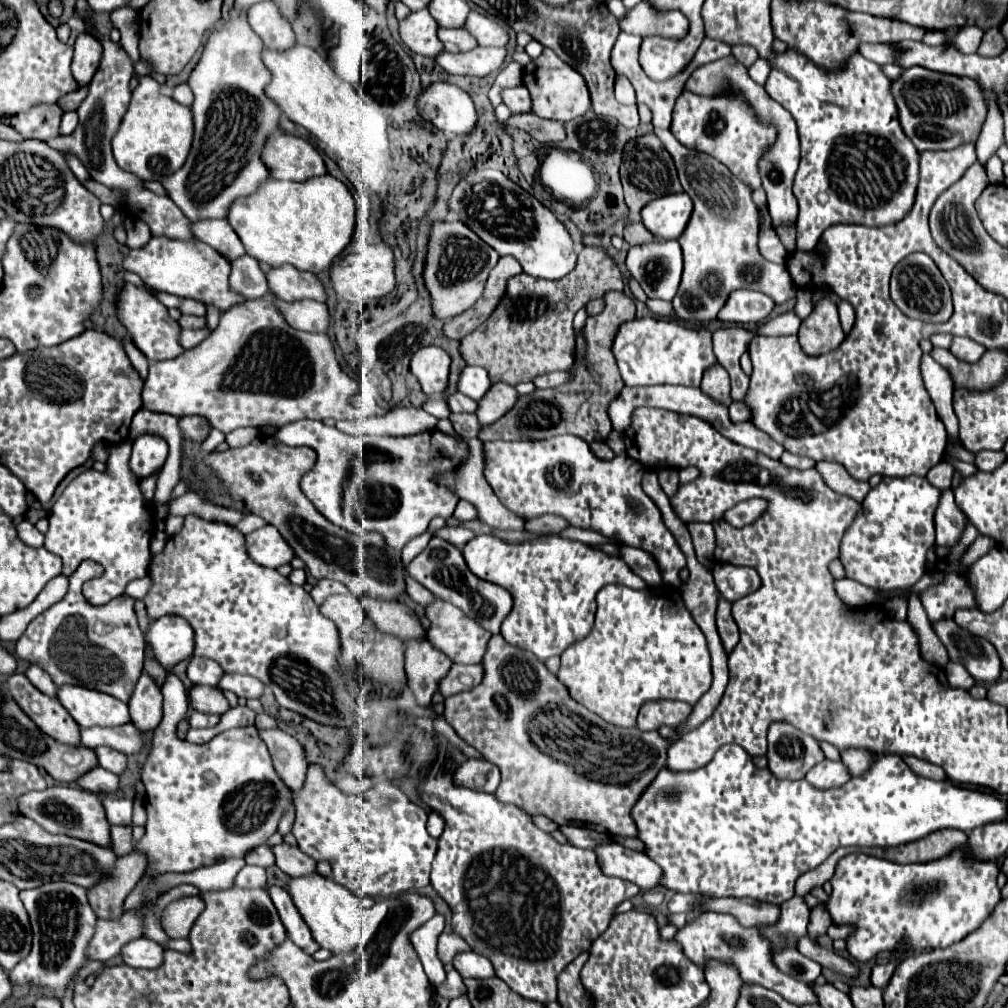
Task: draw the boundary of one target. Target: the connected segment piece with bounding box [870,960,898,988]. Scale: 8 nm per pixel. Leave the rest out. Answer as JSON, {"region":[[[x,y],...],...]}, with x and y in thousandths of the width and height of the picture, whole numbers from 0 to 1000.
{"region":[[[885,952],[883,956],[879,956],[879,958],[867,958],[865,960],[865,966],[863,966],[863,974],[865,974],[865,978],[869,978],[869,980],[877,980],[879,976],[881,976],[881,972],[883,972],[883,968],[885,968],[885,964],[887,964],[887,960],[889,960],[889,952]]]}

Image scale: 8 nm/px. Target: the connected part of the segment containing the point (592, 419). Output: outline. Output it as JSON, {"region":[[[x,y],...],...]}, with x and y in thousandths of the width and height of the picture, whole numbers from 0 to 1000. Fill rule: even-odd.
{"region":[[[603,290],[599,294],[601,306],[593,313],[583,313],[577,333],[581,337],[581,351],[579,355],[569,357],[565,363],[565,375],[560,383],[544,385],[544,387],[530,387],[524,393],[516,393],[510,401],[508,409],[502,409],[496,419],[486,421],[478,425],[476,437],[540,437],[554,431],[569,431],[575,433],[581,438],[599,438],[607,427],[605,415],[603,415],[603,401],[613,393],[619,379],[615,375],[609,351],[607,351],[607,339],[611,333],[611,327],[617,319],[631,315],[631,304],[627,296],[623,296],[617,290]],[[581,387],[579,401],[571,399],[571,391]]]}

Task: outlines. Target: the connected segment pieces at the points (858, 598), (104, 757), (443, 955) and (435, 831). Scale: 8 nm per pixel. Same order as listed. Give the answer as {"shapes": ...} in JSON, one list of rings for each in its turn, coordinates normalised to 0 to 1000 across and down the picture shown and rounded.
{"shapes":[[[[841,573],[827,575],[827,585],[831,587],[831,593],[843,601],[863,601],[867,595],[867,587],[863,583],[857,583],[853,577]]],[[[99,740],[95,744],[95,750],[97,750],[97,756],[101,762],[105,762],[107,766],[113,766],[113,768],[121,768],[125,764],[125,750],[117,744],[111,744],[107,740]]],[[[438,925],[437,929],[435,929],[435,950],[440,954],[440,956],[444,956],[454,944],[460,944],[460,942],[466,942],[466,938],[456,931],[456,929],[452,929],[452,927],[442,927],[442,925]]],[[[427,806],[427,810],[425,810],[425,825],[427,825],[427,829],[431,829],[431,831],[435,831],[438,825],[440,825],[440,813],[438,813],[438,810],[435,808],[435,806]]]]}

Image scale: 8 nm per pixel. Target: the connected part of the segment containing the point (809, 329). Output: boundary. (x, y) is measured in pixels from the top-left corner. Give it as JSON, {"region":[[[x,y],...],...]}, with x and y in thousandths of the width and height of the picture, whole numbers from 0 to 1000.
{"region":[[[823,288],[815,290],[815,296],[810,300],[806,312],[796,317],[792,337],[800,351],[819,351],[829,347],[835,337],[837,329],[833,325],[829,302],[823,298]]]}

